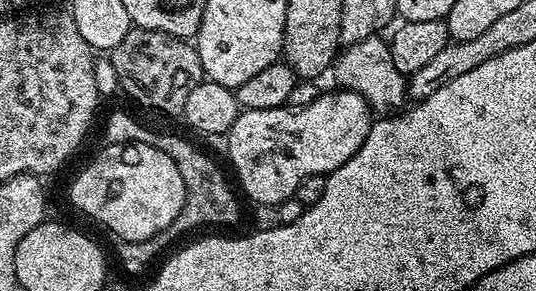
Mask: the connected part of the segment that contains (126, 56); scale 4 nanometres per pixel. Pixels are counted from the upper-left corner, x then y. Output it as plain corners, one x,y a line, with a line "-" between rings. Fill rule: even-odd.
129,29
126,39
122,39
114,51
114,62
119,88
128,92
138,104
157,109
160,113
183,114
190,91
205,80
195,44
157,29

